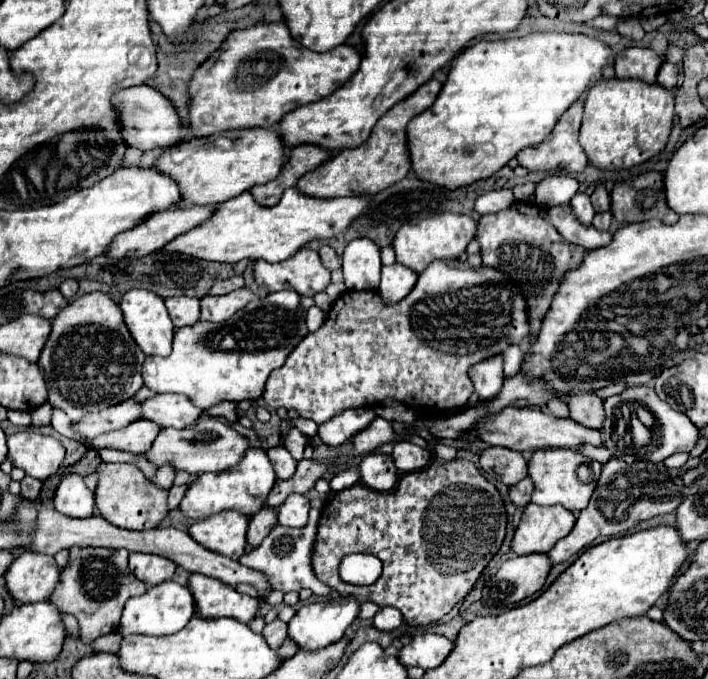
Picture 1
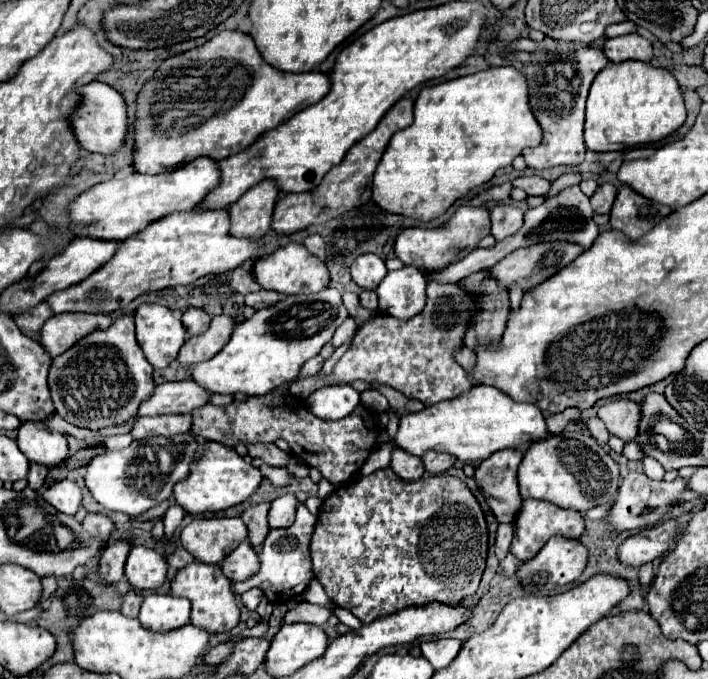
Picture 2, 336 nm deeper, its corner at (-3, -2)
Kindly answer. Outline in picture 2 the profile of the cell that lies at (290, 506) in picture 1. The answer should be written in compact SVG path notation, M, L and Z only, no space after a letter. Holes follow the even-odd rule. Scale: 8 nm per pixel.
M286 494L276 498L270 504L270 512L268 512L268 524L270 528L286 528L294 522L294 514L296 514L296 496L294 494Z

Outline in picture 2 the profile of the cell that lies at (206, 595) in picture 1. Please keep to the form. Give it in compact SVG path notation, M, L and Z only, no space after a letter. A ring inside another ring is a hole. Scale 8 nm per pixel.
M192 562L176 572L170 586L172 596L188 598L192 604L190 622L198 628L208 628L208 632L230 632L240 620L240 608L236 606L236 598L232 592L232 582L222 574L220 566Z

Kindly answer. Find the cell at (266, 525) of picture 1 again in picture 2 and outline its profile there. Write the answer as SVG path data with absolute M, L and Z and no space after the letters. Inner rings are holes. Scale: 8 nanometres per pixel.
M242 542L232 554L228 554L222 562L224 576L228 576L230 582L242 582L252 578L260 568L260 560L256 550L250 546L250 542Z

